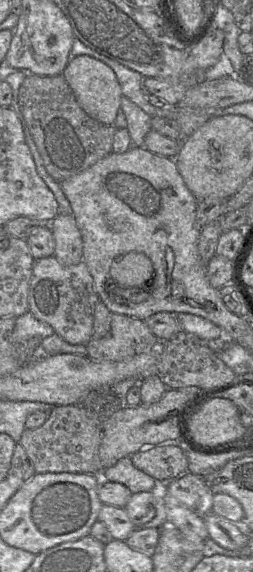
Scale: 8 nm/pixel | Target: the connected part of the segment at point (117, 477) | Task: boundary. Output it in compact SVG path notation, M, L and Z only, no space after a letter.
M131 457L118 460L113 466L104 469L100 478L105 481L124 484L131 492L150 492L157 489L158 481L136 468Z

